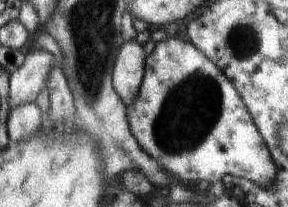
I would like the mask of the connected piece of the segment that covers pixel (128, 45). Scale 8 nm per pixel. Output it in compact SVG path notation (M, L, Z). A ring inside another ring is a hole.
M136 38L124 41L118 50L112 70L112 83L117 94L127 105L134 101L144 77L146 56Z

